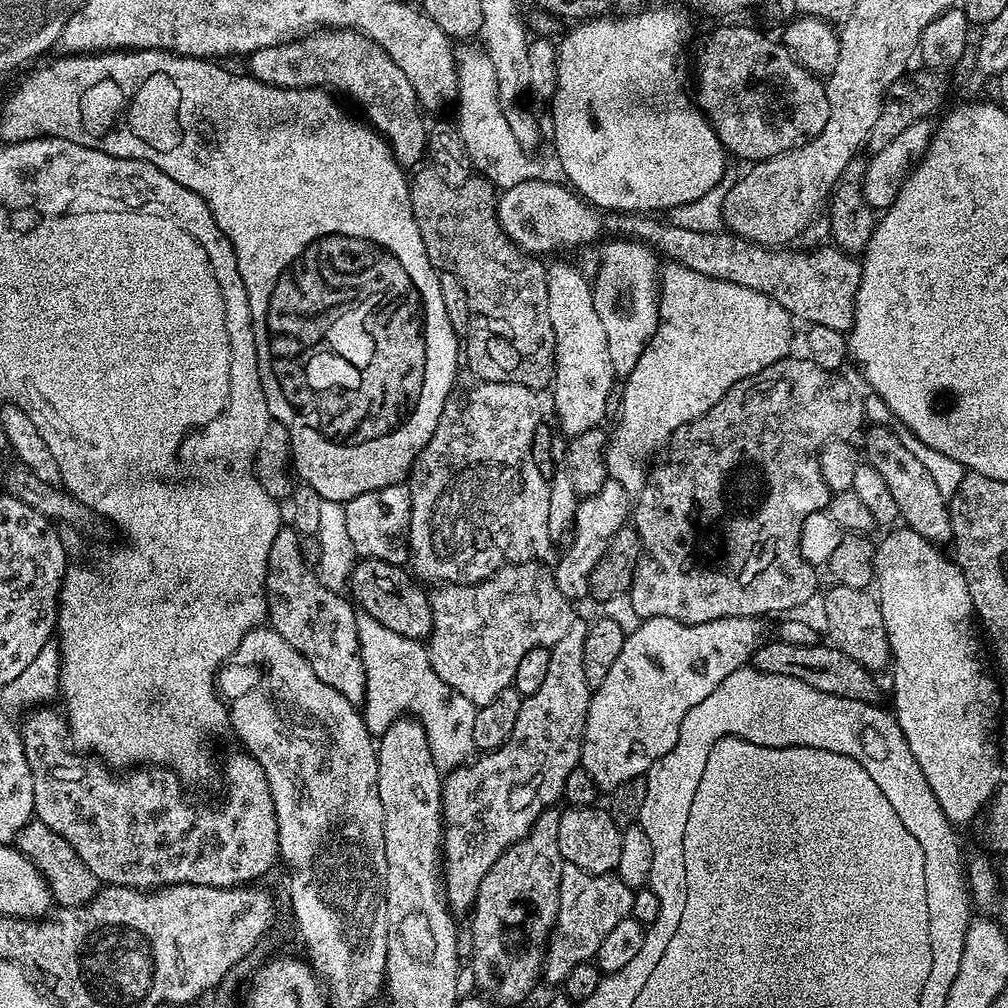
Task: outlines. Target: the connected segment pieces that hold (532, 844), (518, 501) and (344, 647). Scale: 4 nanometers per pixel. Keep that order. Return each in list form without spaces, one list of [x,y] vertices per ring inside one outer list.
[[[553,806],[547,808],[530,826],[530,830],[514,846],[510,846],[490,866],[486,878],[482,878],[482,886],[478,886],[476,902],[470,909],[472,916],[472,963],[470,969],[475,980],[475,987],[485,997],[491,998],[497,1005],[520,1004],[532,992],[536,979],[541,979],[548,937],[552,935],[552,927],[556,924],[560,909],[560,879],[565,863],[558,850],[558,822],[561,809]]]
[[[489,380],[472,382],[469,388],[460,387],[453,387],[452,393],[446,398],[446,406],[442,406],[438,426],[434,430],[430,442],[426,442],[426,446],[416,455],[416,461],[412,463],[411,473],[406,480],[407,490],[412,495],[410,534],[408,535],[410,568],[421,581],[436,580],[432,582],[439,582],[440,584],[476,584],[480,580],[487,580],[489,576],[494,576],[497,568],[505,562],[543,561],[544,555],[548,552],[548,547],[553,547],[554,544],[548,527],[551,488],[549,477],[544,476],[542,470],[538,470],[538,466],[534,466],[534,454],[532,453],[534,434],[537,426],[542,423],[540,400],[536,397],[539,395],[533,389],[521,384],[490,382]]]
[[[281,526],[278,534],[274,534],[274,542],[270,546],[270,554],[264,561],[264,590],[266,593],[267,623],[298,650],[310,664],[310,670],[326,682],[326,686],[334,686],[348,701],[357,706],[363,705],[366,694],[366,670],[360,657],[360,639],[356,626],[357,609],[347,599],[340,597],[335,588],[327,588],[320,581],[319,575],[304,560],[300,549],[301,534],[292,526]]]

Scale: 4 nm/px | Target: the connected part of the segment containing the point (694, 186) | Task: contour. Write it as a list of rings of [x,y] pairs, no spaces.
[[[648,8],[645,12],[636,12],[633,16],[605,14],[599,18],[589,18],[577,23],[558,44],[558,82],[556,94],[551,101],[552,136],[556,139],[554,153],[562,162],[567,183],[589,204],[597,209],[609,208],[619,214],[660,214],[660,211],[681,208],[683,204],[694,202],[705,196],[711,188],[717,187],[724,176],[724,156],[726,149],[716,136],[716,131],[708,122],[708,117],[694,103],[693,97],[684,89],[684,80],[676,69],[676,59],[680,56],[680,31],[684,28],[684,16],[672,8]]]

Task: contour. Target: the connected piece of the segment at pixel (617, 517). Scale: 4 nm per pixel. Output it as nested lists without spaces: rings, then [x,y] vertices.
[[[609,478],[602,490],[598,490],[598,494],[590,494],[579,501],[570,539],[567,541],[568,549],[561,554],[560,561],[554,564],[558,590],[562,590],[567,600],[579,602],[588,596],[588,579],[594,566],[598,566],[598,558],[606,554],[610,538],[614,538],[614,534],[618,534],[618,530],[625,527],[629,520],[630,497],[628,491],[617,480]]]

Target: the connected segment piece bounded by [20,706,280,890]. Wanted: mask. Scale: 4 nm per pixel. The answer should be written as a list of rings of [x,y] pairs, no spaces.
[[[52,706],[37,707],[25,715],[28,717],[25,718],[24,724],[22,723],[20,728],[20,737],[24,740],[24,749],[26,750],[26,762],[30,766],[32,781],[34,782],[34,816],[35,819],[40,820],[46,826],[50,826],[50,830],[54,830],[54,834],[59,834],[61,838],[66,838],[66,842],[70,842],[70,846],[74,846],[74,854],[78,854],[78,858],[82,858],[82,862],[86,862],[86,866],[90,866],[90,870],[96,875],[97,880],[105,885],[117,884],[127,888],[142,888],[145,890],[168,888],[172,884],[197,884],[198,886],[214,886],[215,888],[235,888],[237,886],[251,885],[256,882],[259,876],[266,875],[275,864],[278,864],[280,855],[278,822],[274,814],[274,802],[270,794],[270,786],[262,766],[254,757],[249,756],[247,751],[239,750],[240,752],[230,753],[228,761],[224,764],[224,780],[228,783],[228,800],[222,801],[221,804],[208,804],[199,812],[184,797],[185,785],[180,777],[168,768],[140,766],[135,770],[117,774],[97,757],[91,754],[81,754],[79,751],[74,750],[69,740],[68,721],[57,709],[56,712],[52,709]]]

